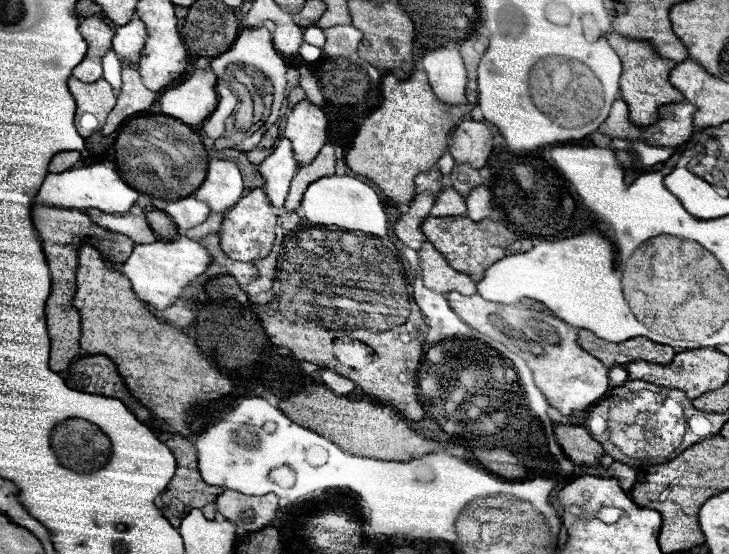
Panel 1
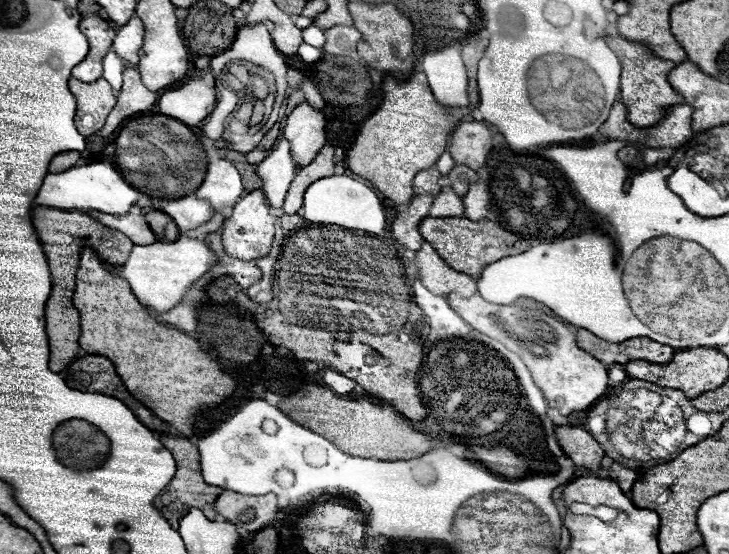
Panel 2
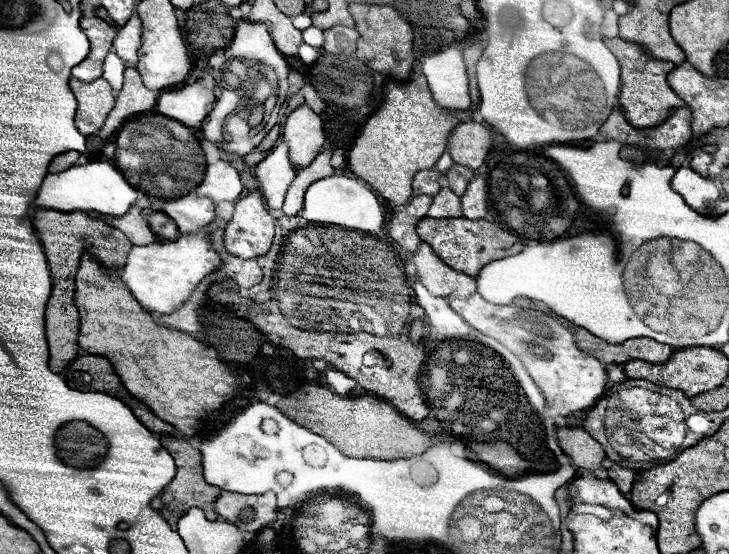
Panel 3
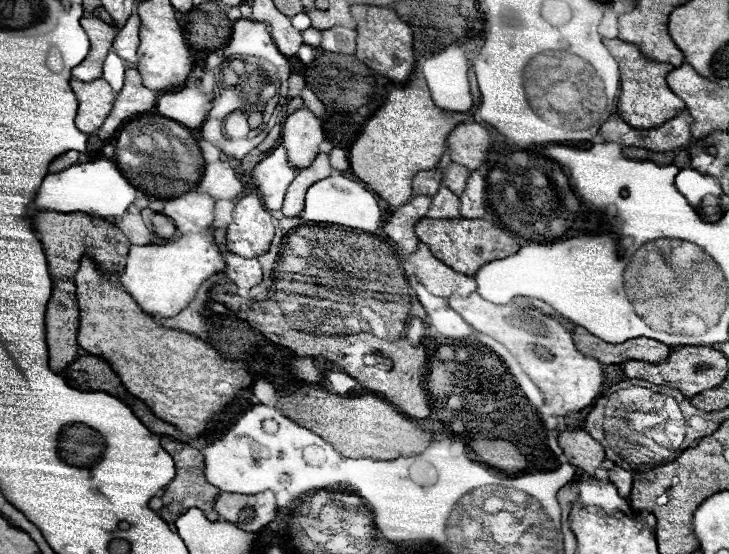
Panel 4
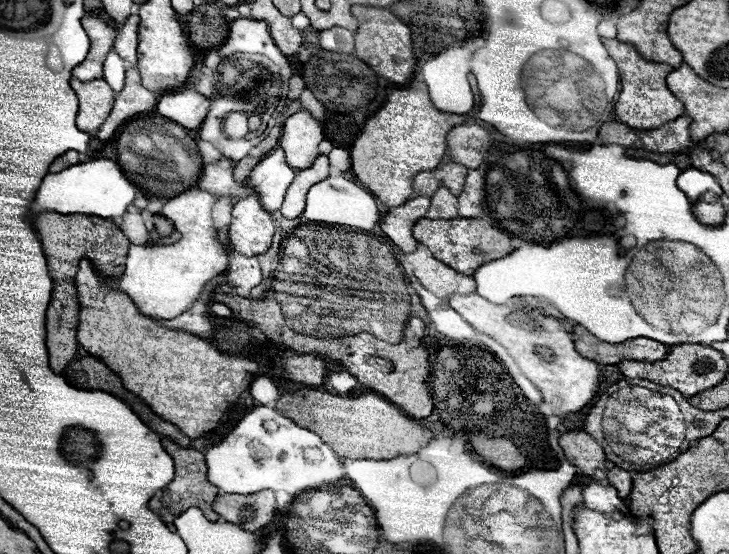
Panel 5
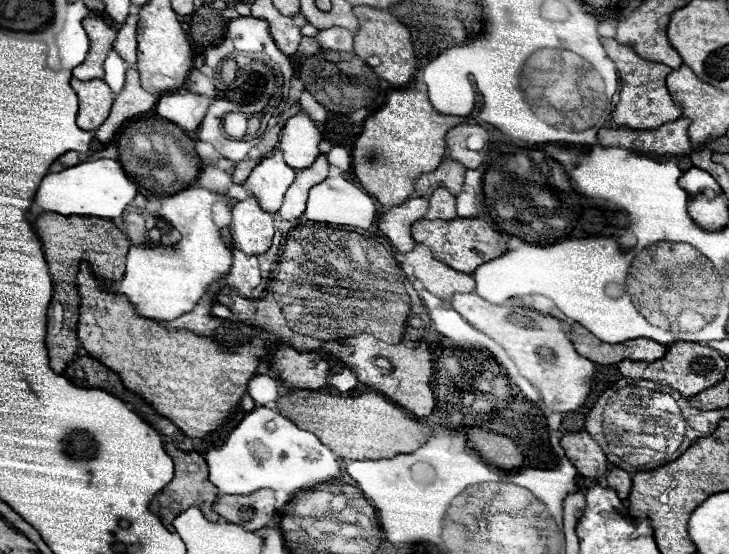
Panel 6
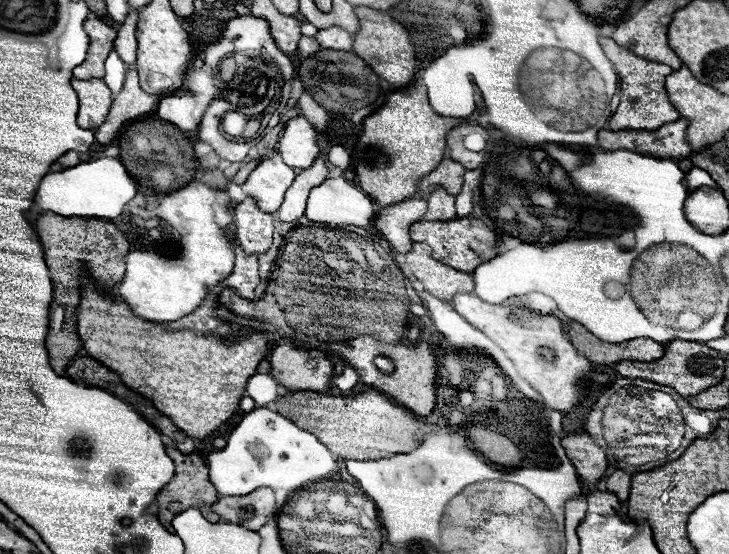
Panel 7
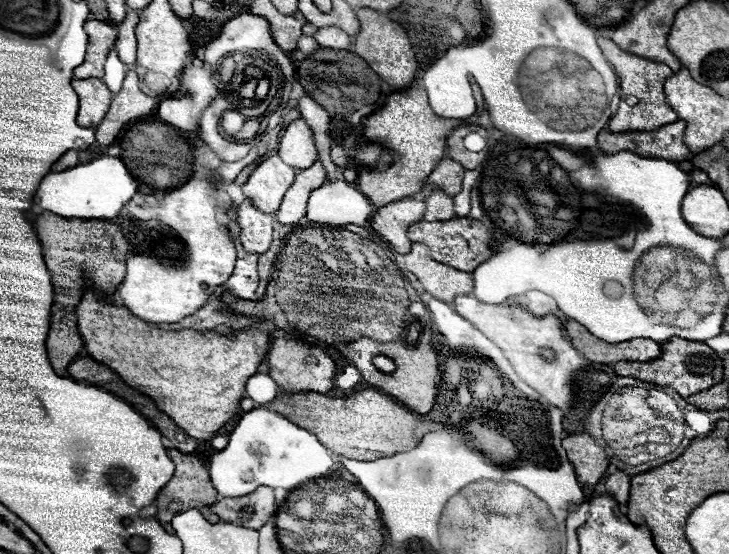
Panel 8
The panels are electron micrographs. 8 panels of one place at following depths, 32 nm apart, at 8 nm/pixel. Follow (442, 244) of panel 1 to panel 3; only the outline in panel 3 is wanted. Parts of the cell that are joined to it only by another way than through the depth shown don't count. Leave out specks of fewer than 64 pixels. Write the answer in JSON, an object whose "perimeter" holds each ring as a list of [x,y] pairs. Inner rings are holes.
{"perimeter":[[[424,218],[418,224],[418,234],[424,242],[428,242],[448,266],[454,270],[464,270],[464,274],[472,274],[474,278],[478,272],[492,260],[500,260],[506,256],[514,256],[520,250],[524,250],[524,242],[518,240],[518,236],[506,232],[494,222],[488,220],[468,220],[468,218]]]}

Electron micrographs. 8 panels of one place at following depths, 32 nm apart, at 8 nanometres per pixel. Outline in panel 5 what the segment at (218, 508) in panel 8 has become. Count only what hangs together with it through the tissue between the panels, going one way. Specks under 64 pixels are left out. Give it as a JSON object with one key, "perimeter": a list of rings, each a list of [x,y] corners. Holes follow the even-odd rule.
{"perimeter":[[[262,490],[260,494],[250,496],[222,494],[214,502],[214,512],[244,530],[256,532],[274,520],[276,498],[272,490]]]}

